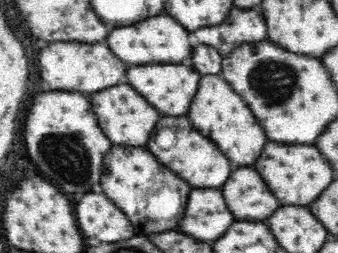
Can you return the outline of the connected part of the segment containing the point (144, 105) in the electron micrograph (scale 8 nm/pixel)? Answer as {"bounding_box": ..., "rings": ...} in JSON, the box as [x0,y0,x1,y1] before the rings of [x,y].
{"bounding_box":[91,85,159,147],"rings":[[[131,85],[109,87],[107,91],[91,95],[91,99],[95,99],[95,113],[99,115],[99,123],[113,143],[133,147],[145,147],[149,143],[159,121],[159,111],[145,97],[141,97]]]}

